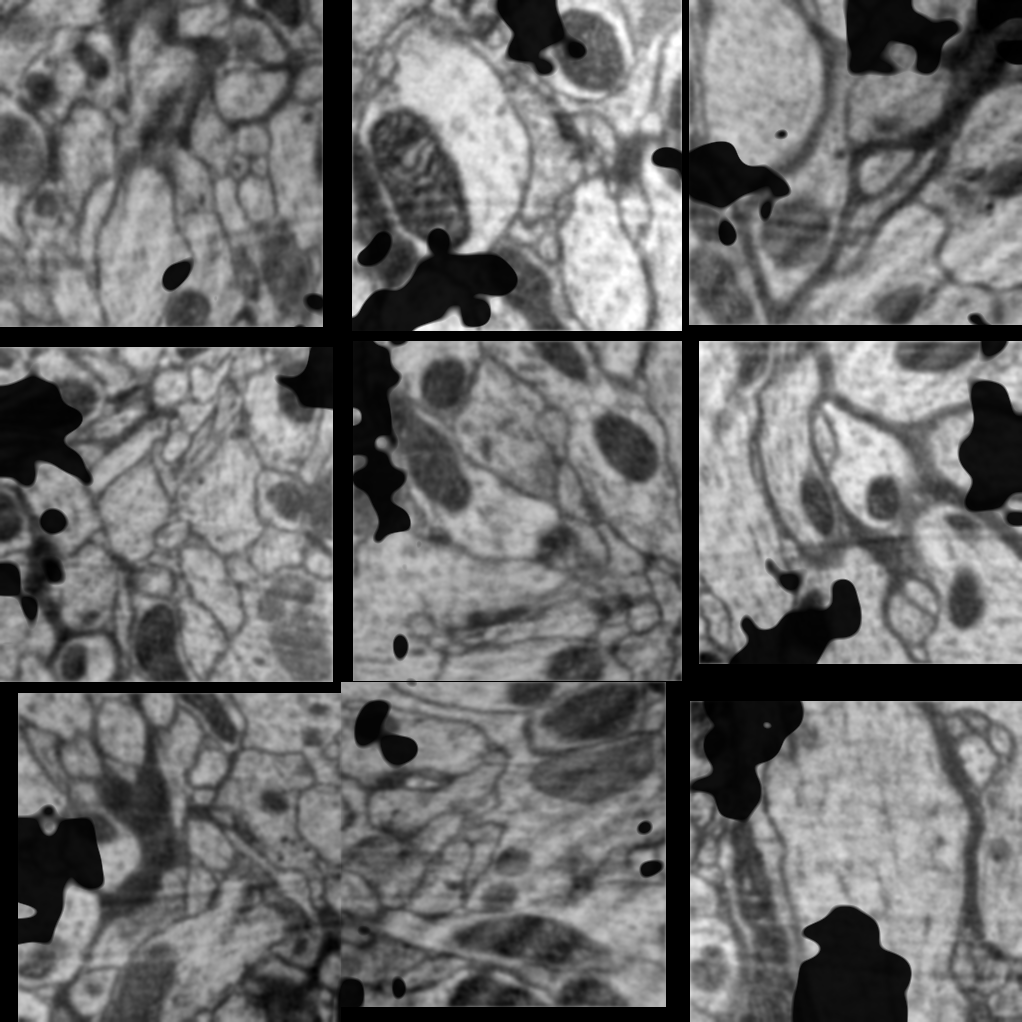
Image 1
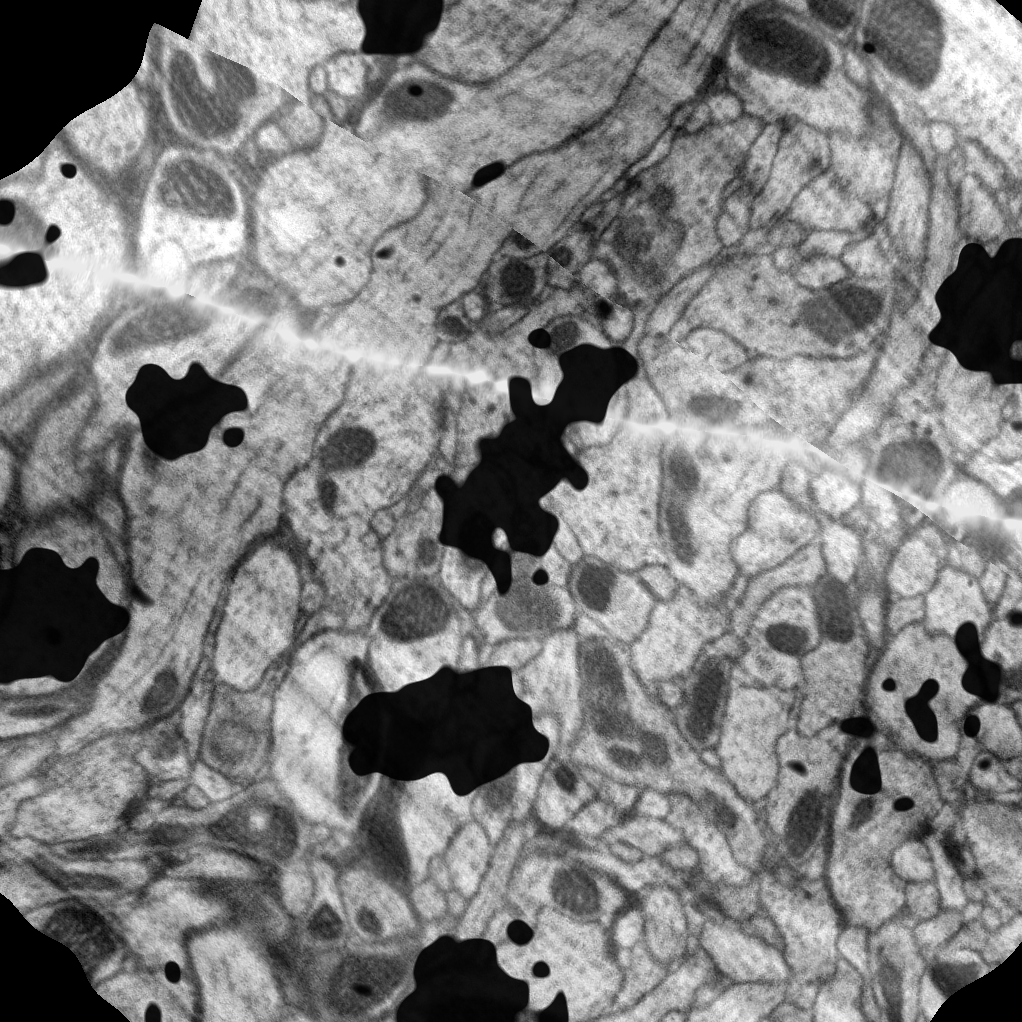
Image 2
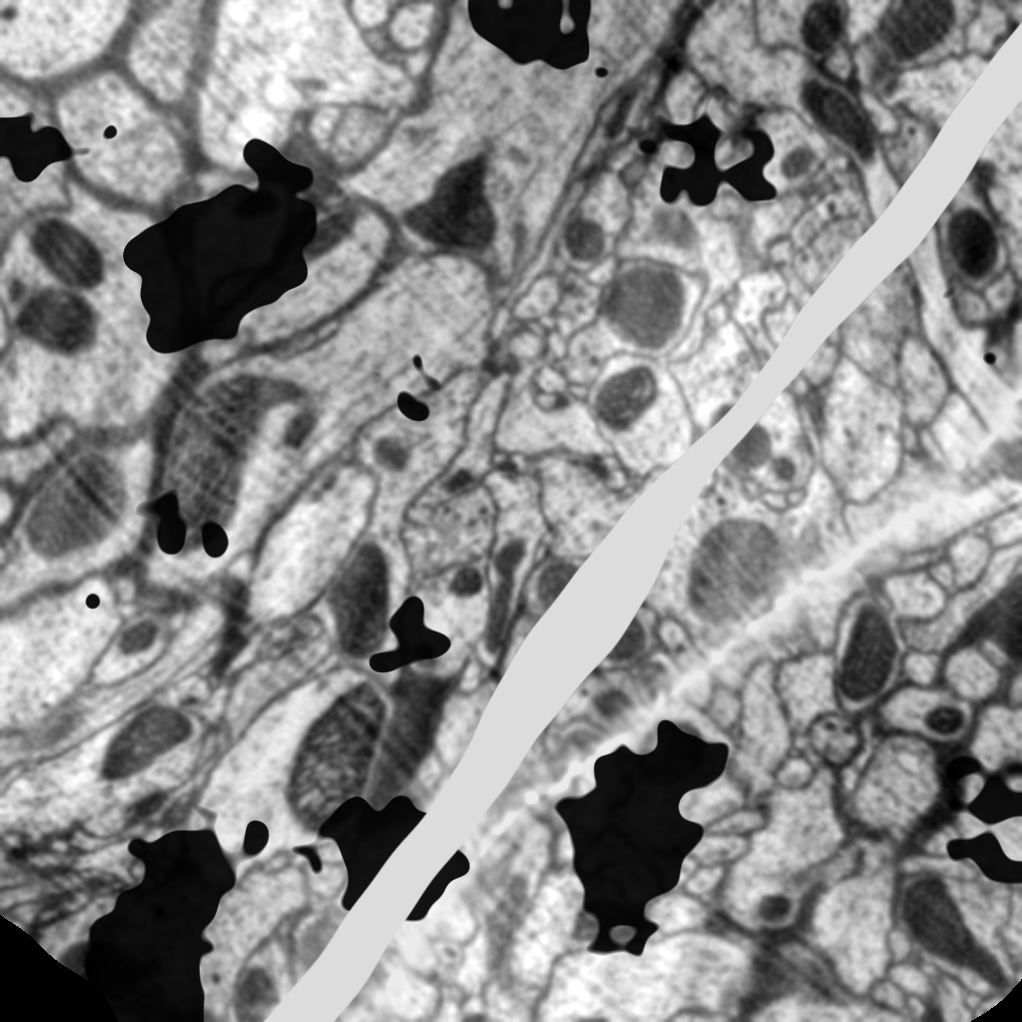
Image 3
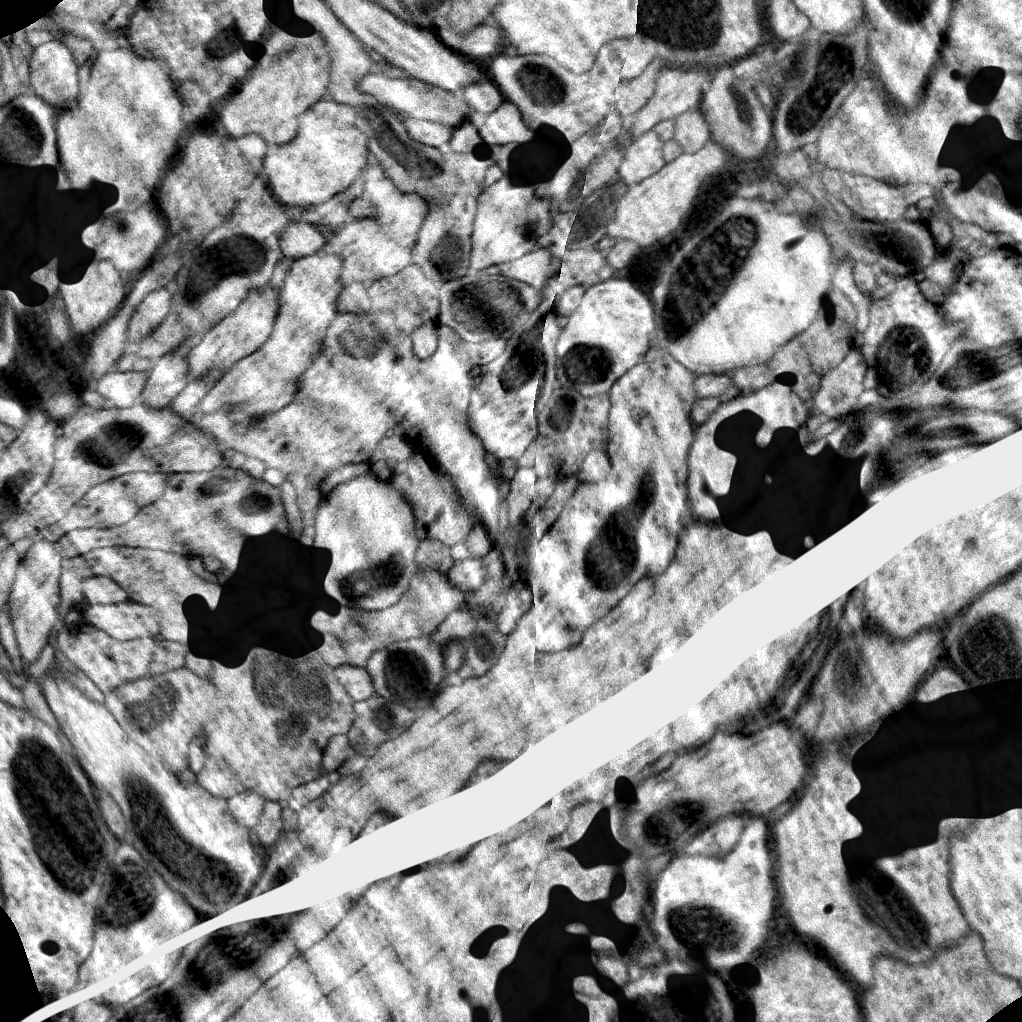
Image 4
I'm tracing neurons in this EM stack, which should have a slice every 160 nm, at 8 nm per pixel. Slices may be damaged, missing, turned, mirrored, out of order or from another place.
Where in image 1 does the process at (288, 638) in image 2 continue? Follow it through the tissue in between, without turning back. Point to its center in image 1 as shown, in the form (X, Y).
(604, 281)

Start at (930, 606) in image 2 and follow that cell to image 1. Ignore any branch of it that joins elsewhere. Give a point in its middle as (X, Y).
(61, 705)

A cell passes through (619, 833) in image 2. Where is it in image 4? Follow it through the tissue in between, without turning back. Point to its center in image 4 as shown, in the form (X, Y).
(409, 95)

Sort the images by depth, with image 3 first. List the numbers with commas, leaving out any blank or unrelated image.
3, 1, 4, 2

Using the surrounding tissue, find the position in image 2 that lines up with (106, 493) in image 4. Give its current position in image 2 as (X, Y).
(868, 417)

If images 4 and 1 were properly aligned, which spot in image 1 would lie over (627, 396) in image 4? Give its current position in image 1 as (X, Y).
(497, 346)

